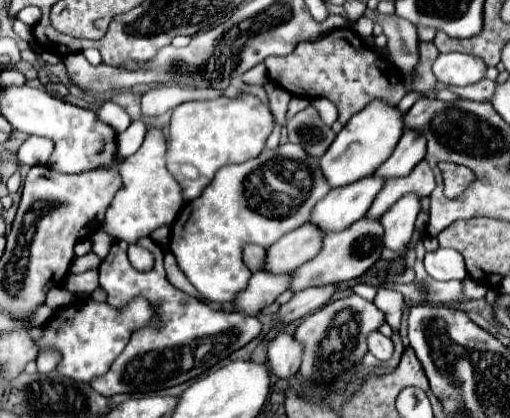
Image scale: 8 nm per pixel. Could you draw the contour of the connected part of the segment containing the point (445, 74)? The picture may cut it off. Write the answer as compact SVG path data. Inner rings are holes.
M444 53L438 55L432 67L438 81L448 85L472 85L486 75L486 63L480 57L468 53Z

